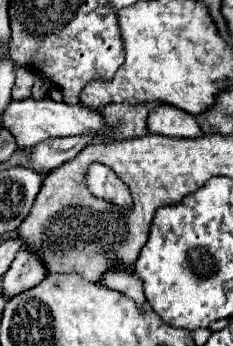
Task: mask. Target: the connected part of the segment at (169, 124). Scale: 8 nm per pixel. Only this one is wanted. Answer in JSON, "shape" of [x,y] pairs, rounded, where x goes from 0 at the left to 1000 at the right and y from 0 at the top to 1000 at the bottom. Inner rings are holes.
{"shape":[[[730,301],[661,306],[635,324],[627,358],[635,358],[635,382],[738,393],[738,399],[747,393],[755,399],[841,399],[858,387],[858,364],[841,341]]]}

